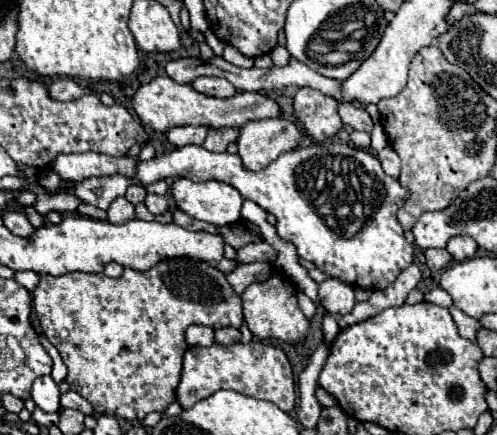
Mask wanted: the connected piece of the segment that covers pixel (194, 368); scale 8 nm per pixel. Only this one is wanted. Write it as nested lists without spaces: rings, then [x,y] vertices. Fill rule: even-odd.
[[[251,340],[249,344],[235,342],[231,346],[213,344],[209,348],[193,346],[187,348],[183,360],[181,382],[177,388],[177,400],[183,408],[191,408],[199,400],[211,396],[217,390],[235,390],[239,394],[267,400],[277,404],[283,412],[291,412],[295,408],[295,382],[291,364],[281,346],[273,346],[261,340]]]

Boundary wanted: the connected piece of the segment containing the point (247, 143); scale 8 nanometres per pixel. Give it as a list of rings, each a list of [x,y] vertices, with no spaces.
[[[285,118],[251,120],[241,128],[237,140],[239,156],[247,170],[263,170],[283,152],[295,150],[303,142],[303,132]]]

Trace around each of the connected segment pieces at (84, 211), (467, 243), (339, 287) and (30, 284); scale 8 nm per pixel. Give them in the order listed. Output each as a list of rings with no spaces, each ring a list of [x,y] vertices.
[[[81,203],[77,209],[77,211],[81,215],[86,215],[92,218],[96,218],[99,220],[105,220],[107,218],[107,212],[104,210],[101,210],[99,208],[96,208],[94,206],[91,206],[86,203]]]
[[[455,236],[447,244],[447,252],[453,256],[453,260],[461,262],[467,258],[473,258],[477,252],[477,242],[471,236]]]
[[[327,278],[319,284],[319,300],[329,314],[347,314],[355,306],[353,288],[337,278]]]
[[[15,272],[15,280],[21,286],[25,286],[29,292],[33,292],[35,286],[37,286],[37,282],[39,282],[39,276],[37,274],[31,274],[31,272]]]

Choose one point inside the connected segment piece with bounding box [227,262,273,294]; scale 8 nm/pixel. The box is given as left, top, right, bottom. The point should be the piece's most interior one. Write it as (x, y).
(246, 274)

